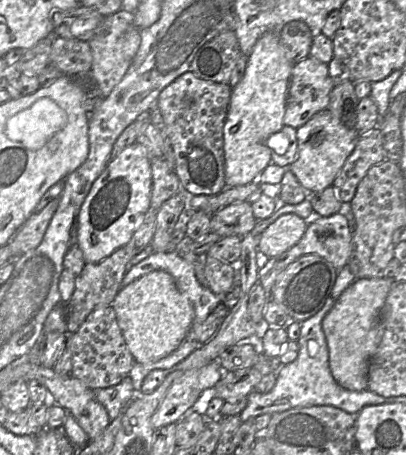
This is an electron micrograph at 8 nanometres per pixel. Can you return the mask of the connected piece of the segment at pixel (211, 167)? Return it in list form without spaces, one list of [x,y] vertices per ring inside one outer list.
[[[185,72],[160,93],[157,104],[167,126],[175,156],[175,172],[185,194],[216,195],[226,188],[224,124],[232,87]]]

